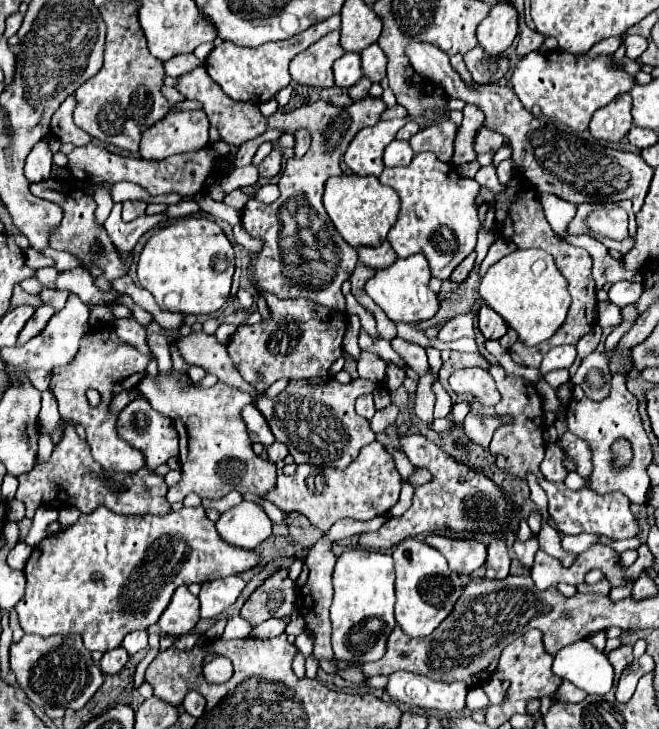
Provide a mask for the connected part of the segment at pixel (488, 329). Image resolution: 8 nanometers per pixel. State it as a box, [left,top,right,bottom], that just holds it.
[477,306,507,340]

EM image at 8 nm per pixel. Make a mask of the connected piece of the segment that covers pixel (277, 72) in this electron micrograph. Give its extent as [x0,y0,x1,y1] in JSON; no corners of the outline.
[205,16,341,104]

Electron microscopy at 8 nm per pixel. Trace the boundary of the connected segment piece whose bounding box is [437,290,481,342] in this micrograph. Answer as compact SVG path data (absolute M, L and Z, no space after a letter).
M475 290L475 302L473 302L473 310L469 312L461 312L461 314L455 314L451 316L451 320L439 330L439 340L441 342L453 342L453 340L459 340L459 338L475 338L475 322L477 322L477 310L475 306L481 304L481 298Z

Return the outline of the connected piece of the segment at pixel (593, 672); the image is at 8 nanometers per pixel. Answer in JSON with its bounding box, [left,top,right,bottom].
[553,640,613,694]

